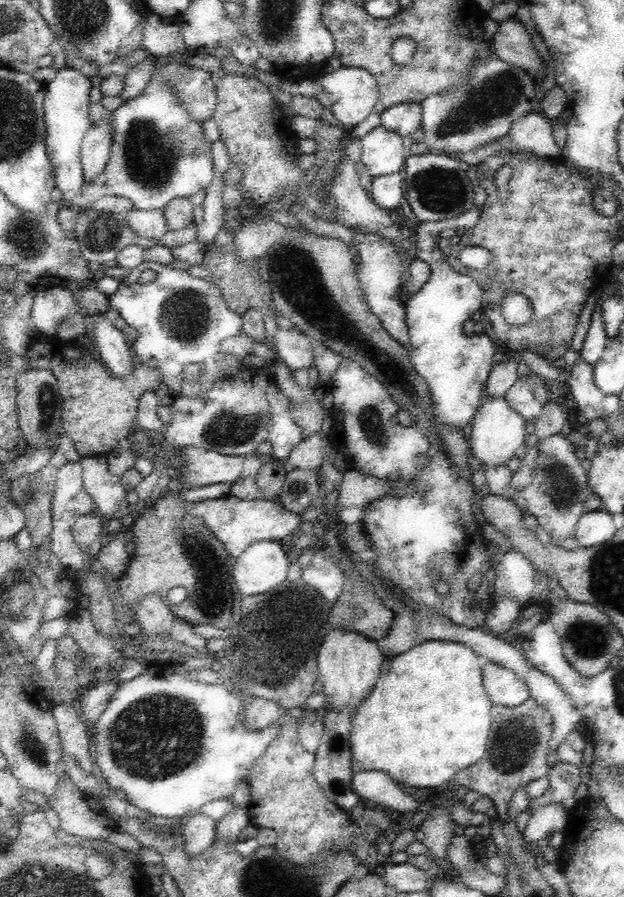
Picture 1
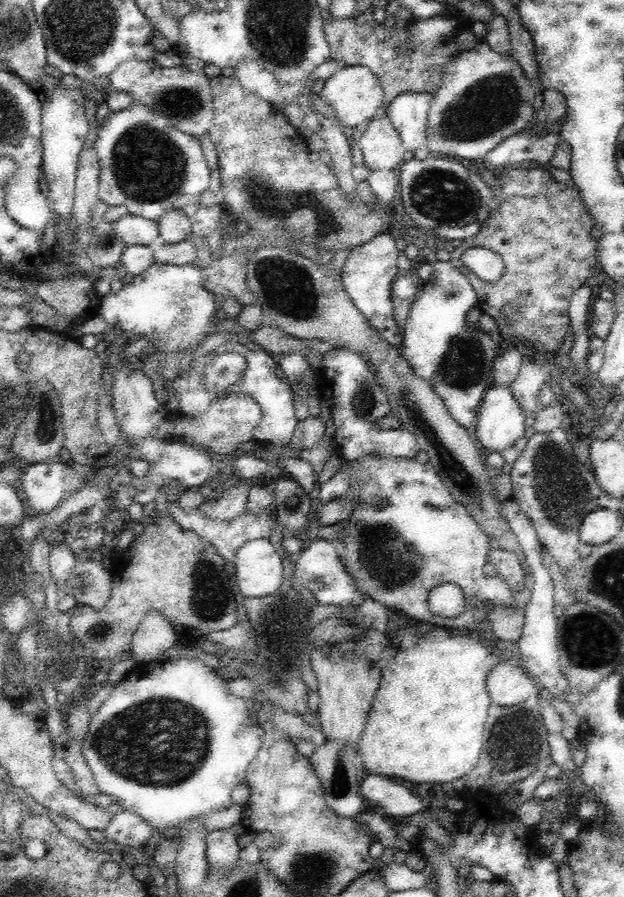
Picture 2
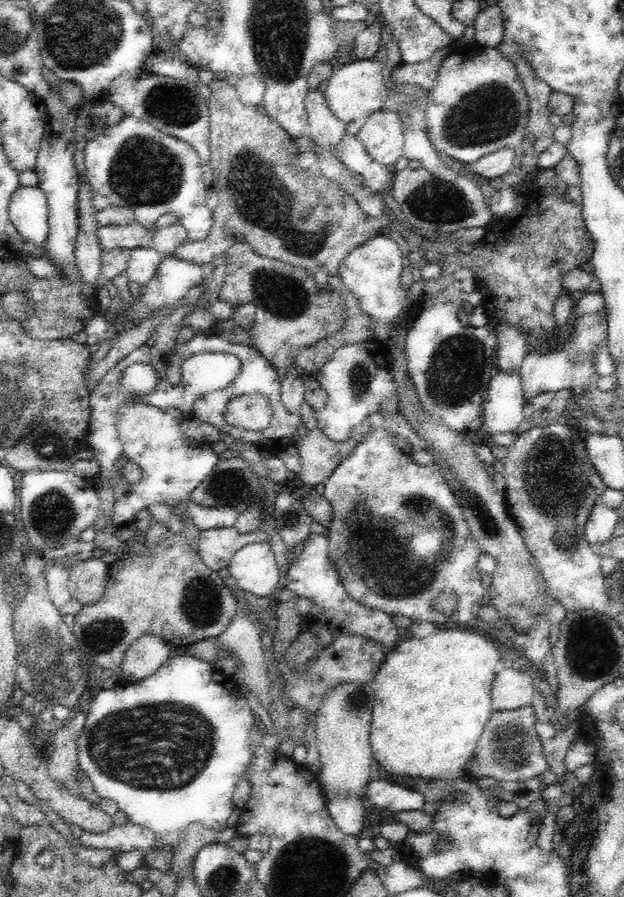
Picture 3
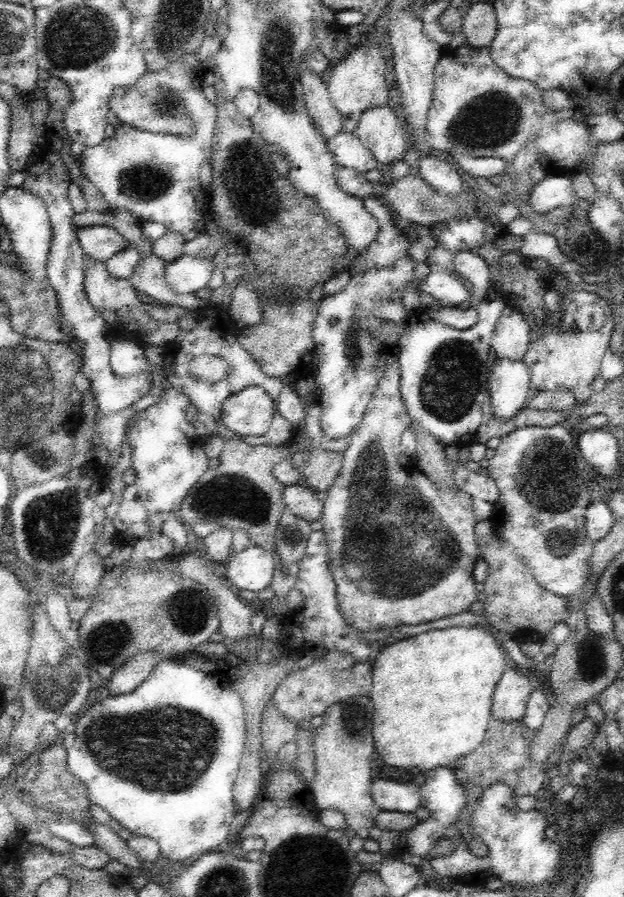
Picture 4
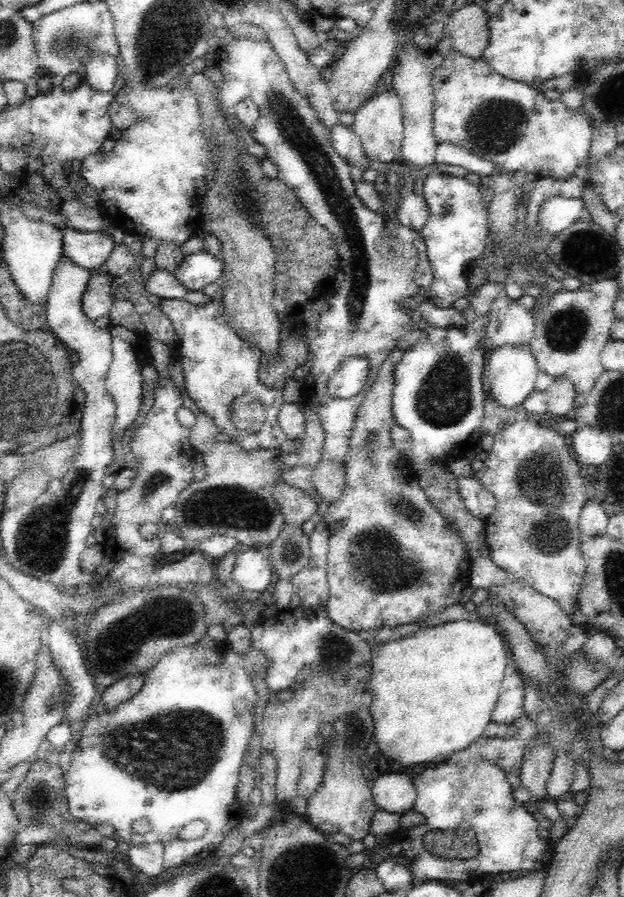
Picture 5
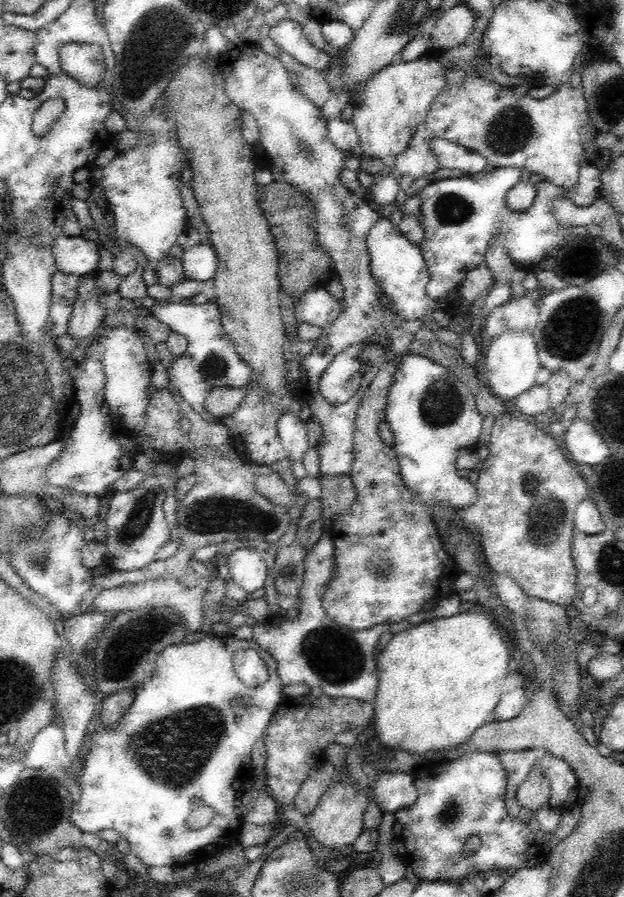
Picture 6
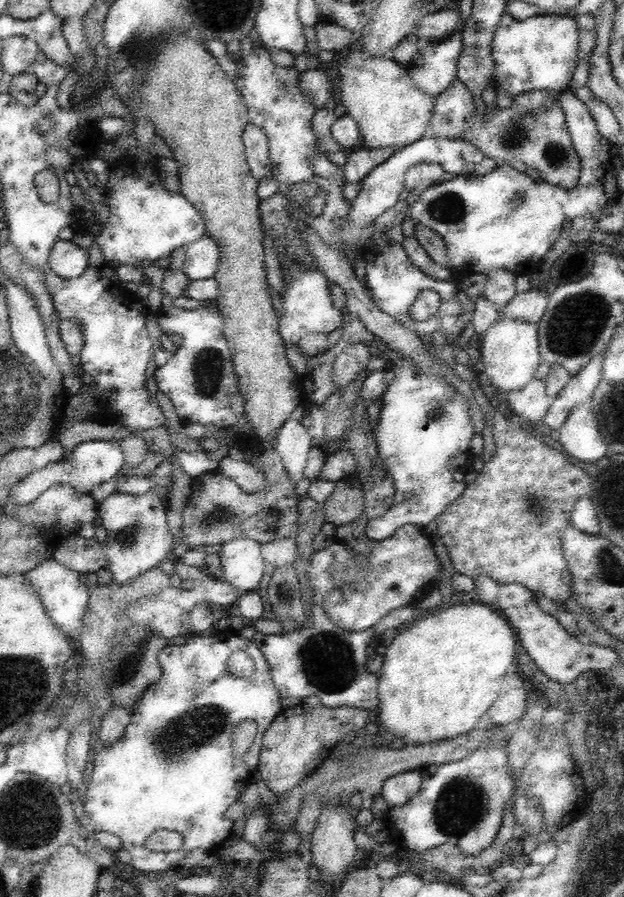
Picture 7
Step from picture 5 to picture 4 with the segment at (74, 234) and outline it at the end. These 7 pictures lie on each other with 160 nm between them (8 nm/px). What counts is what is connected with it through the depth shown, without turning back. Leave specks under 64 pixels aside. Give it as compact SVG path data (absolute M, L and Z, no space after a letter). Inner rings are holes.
M106 225L77 228L77 237L82 250L94 260L108 260L116 252L130 246L123 232Z

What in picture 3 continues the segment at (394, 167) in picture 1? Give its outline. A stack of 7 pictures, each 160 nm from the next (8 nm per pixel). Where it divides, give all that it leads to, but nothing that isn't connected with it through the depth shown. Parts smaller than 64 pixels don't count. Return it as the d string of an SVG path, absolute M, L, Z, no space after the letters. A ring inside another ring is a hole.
M380 110L367 118L356 136L362 141L368 155L378 164L392 168L402 156L404 144L403 121L399 112Z

